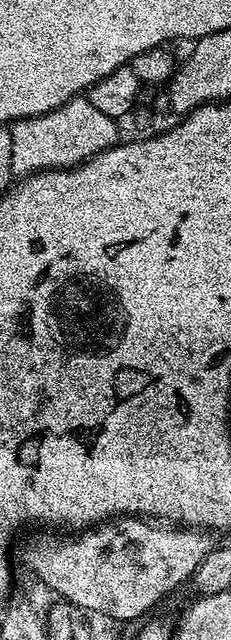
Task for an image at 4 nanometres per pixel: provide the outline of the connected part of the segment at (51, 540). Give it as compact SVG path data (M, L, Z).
M122 516L79 535L65 535L65 540L44 530L37 532L40 533L30 537L20 552L25 570L33 572L50 591L57 592L61 601L75 605L84 614L105 616L115 622L147 617L159 600L191 579L214 547L207 531L149 522L138 516Z

